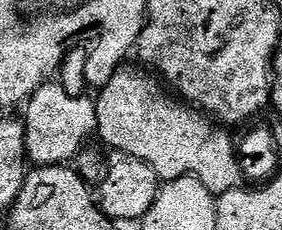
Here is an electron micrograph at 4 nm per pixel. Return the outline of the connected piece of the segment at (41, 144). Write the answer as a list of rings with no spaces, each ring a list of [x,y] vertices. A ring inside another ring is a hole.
[[[57,80],[44,82],[24,103],[25,152],[30,163],[37,166],[63,166],[72,163],[82,150],[85,142],[94,137],[97,128],[97,111],[81,110],[81,102],[72,98]]]

